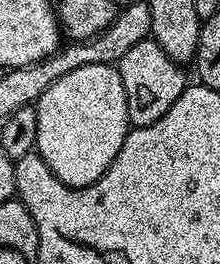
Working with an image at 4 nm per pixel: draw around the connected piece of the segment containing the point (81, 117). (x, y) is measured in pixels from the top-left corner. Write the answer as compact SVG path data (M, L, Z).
M115 64L87 65L78 67L78 71L70 71L70 75L62 75L38 98L34 106L38 119L38 135L35 152L54 171L62 183L75 189L94 183L114 163L118 151L122 151L122 143L130 128L126 111L126 91L122 87L119 68Z

